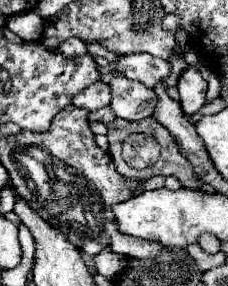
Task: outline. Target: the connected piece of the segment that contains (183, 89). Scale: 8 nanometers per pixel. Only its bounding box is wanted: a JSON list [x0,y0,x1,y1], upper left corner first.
[177,66,207,116]

